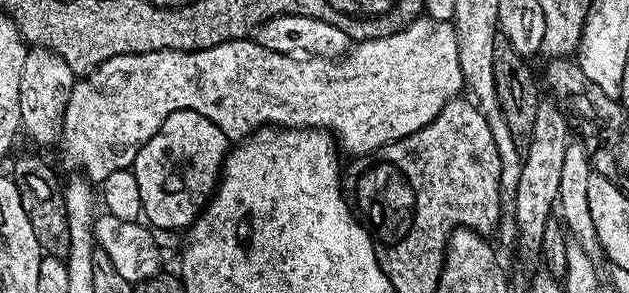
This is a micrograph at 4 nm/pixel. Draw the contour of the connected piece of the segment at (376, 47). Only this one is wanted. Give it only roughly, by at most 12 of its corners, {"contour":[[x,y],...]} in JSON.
{"contour":[[456,28],[365,39],[352,76],[251,38],[119,55],[62,139],[96,185],[175,111],[244,131],[275,103],[368,156],[459,96]]}

